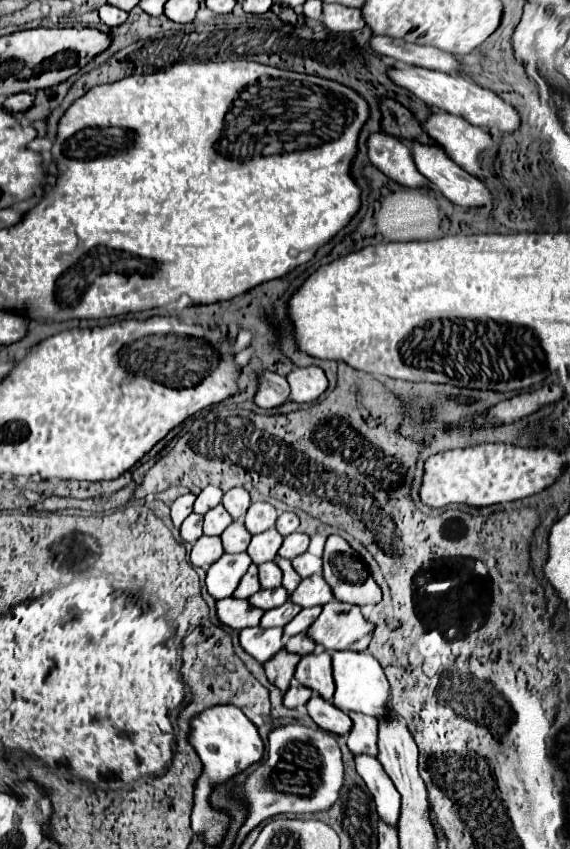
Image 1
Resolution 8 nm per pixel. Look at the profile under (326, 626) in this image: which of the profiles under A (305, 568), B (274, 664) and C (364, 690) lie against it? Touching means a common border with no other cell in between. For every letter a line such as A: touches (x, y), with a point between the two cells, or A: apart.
A: apart
B: apart
C: touches (348, 650)

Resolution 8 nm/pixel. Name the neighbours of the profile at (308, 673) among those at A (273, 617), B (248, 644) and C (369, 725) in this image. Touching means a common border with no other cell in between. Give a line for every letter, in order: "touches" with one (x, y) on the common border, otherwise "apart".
A: apart
B: apart
C: apart

